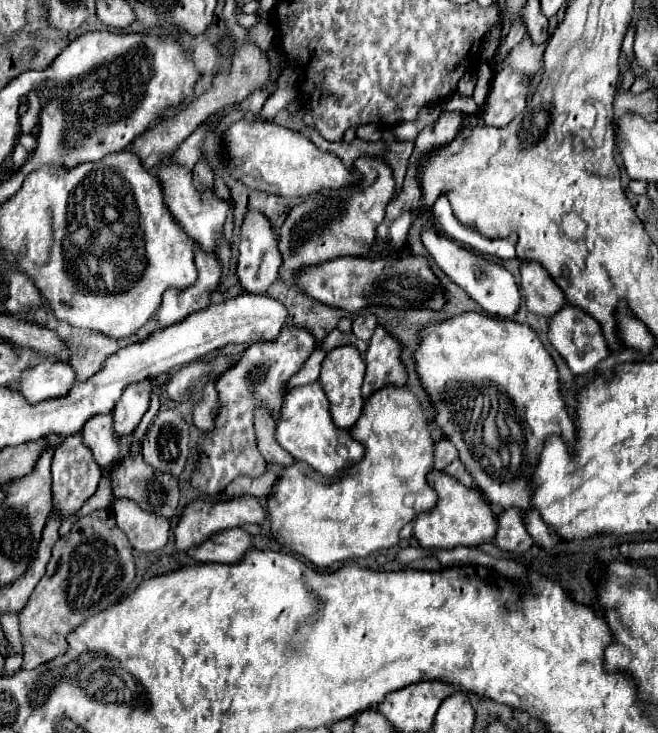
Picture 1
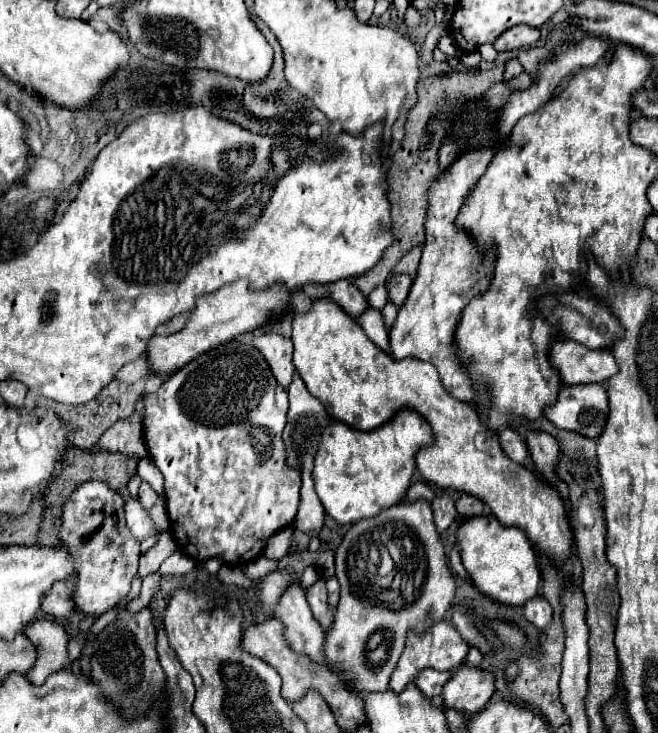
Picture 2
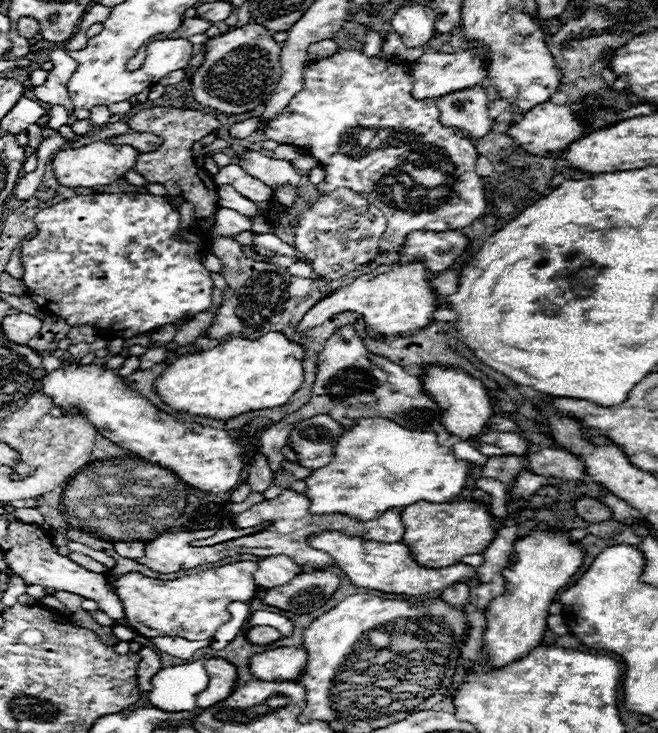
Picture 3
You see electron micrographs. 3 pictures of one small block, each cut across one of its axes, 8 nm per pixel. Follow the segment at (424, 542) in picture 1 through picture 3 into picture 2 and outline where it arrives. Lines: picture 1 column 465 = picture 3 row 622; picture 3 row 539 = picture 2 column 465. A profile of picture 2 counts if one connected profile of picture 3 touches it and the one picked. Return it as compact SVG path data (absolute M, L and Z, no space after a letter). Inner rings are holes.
M492 514L464 520L458 530L460 556L474 586L496 602L506 606L524 606L540 592L540 564L538 556L526 538L524 530L500 524Z

